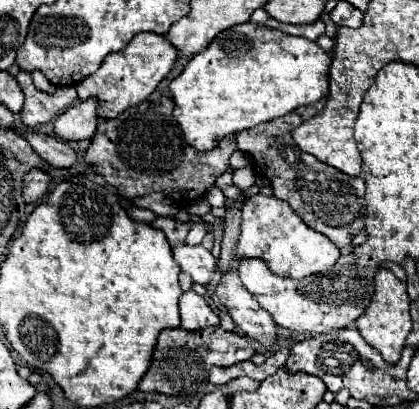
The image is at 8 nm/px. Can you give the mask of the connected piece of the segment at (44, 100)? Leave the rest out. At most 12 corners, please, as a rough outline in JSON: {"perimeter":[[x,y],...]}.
{"perimeter":[[30,72],[16,80],[26,94],[20,112],[24,126],[48,122],[74,104],[76,88],[68,88],[68,102],[38,90]]}

